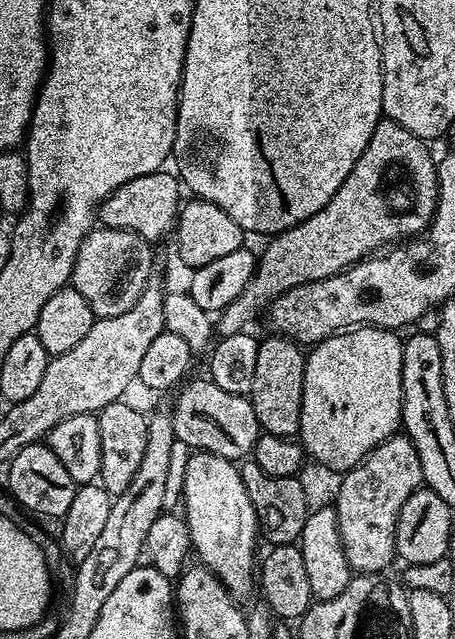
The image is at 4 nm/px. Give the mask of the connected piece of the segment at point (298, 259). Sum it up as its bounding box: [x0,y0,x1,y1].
[216,119,437,337]

